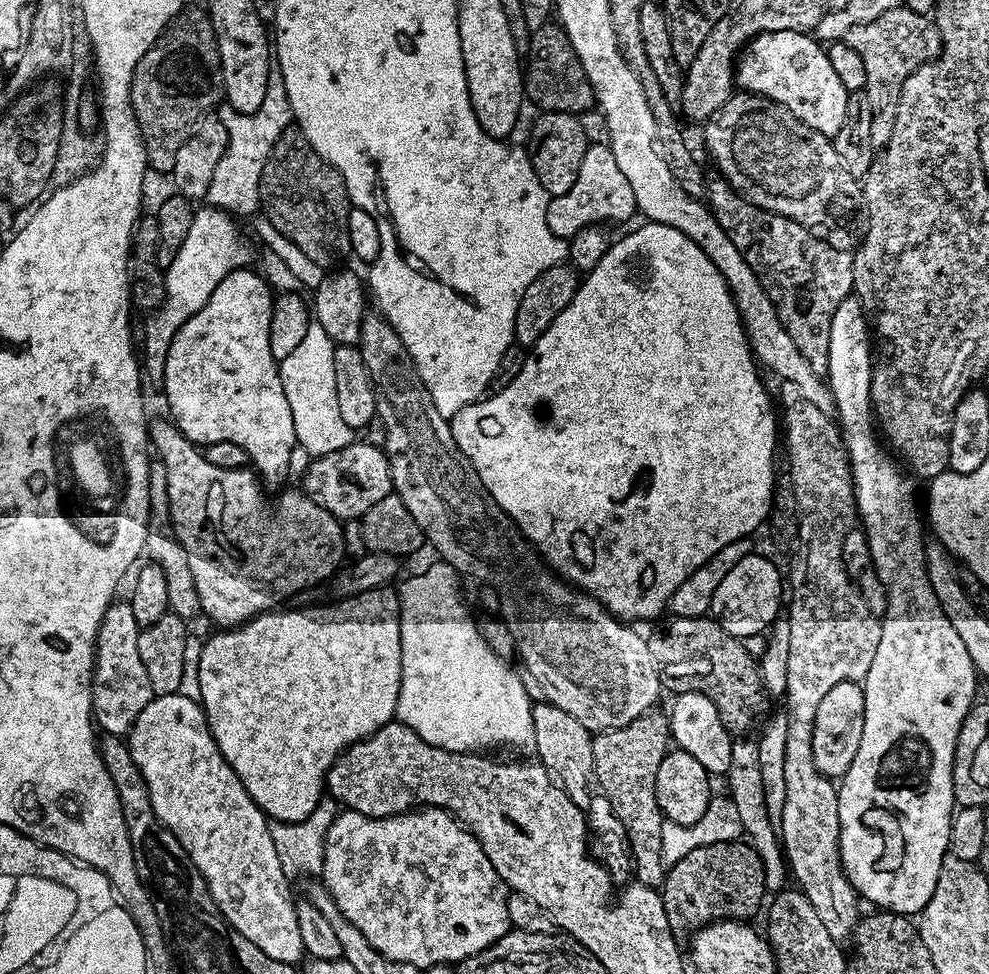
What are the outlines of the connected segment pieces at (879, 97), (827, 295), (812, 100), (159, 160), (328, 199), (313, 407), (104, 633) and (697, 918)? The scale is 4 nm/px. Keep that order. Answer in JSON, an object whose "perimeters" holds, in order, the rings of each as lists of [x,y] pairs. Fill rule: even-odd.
{"perimeters":[[[[897,6],[872,22],[854,26],[848,32],[846,43],[858,50],[858,55],[866,65],[864,91],[870,98],[870,138],[873,149],[883,150],[890,142],[890,134],[894,130],[902,86],[906,78],[918,70],[918,66],[931,64],[940,55],[940,31],[928,16],[914,14],[914,10]]],[[[723,178],[709,179],[706,184],[706,203],[712,217],[726,230],[730,242],[738,246],[742,258],[754,270],[758,282],[766,290],[774,310],[786,326],[786,334],[794,338],[794,346],[802,352],[814,374],[827,377],[830,358],[830,322],[834,310],[853,295],[853,253],[843,247],[820,240],[815,231],[804,228],[785,216],[767,212],[751,204]]],[[[807,31],[764,32],[748,41],[734,68],[737,89],[778,102],[818,134],[834,137],[846,122],[848,91],[842,86],[821,41]]],[[[185,7],[183,12],[179,12],[164,27],[164,32],[156,41],[155,46],[146,50],[142,62],[138,62],[132,75],[130,103],[146,150],[148,167],[153,173],[155,171],[164,172],[164,174],[171,173],[182,142],[186,142],[186,138],[196,127],[200,117],[211,113],[221,103],[223,94],[224,71],[220,65],[220,51],[212,29],[212,18],[203,7]]],[[[298,130],[286,131],[278,142],[274,142],[266,158],[266,166],[262,166],[258,208],[276,230],[302,250],[312,263],[325,270],[339,265],[339,260],[352,248],[348,219],[354,208],[342,174],[338,174],[333,164],[317,154]]],[[[310,326],[298,347],[278,364],[282,386],[290,402],[290,414],[294,414],[297,445],[303,451],[305,448],[312,458],[325,456],[342,447],[346,443],[344,434],[351,435],[354,430],[342,422],[341,415],[336,412],[334,352],[335,347],[326,332],[320,327]]],[[[113,602],[100,623],[96,639],[96,664],[92,667],[92,715],[101,733],[127,737],[142,710],[153,698],[150,678],[146,678],[146,666],[138,658],[138,634],[140,624],[134,622],[134,610],[127,602]]],[[[743,839],[698,846],[667,869],[662,895],[666,918],[677,934],[691,933],[717,920],[751,921],[766,900],[762,858]]]]}

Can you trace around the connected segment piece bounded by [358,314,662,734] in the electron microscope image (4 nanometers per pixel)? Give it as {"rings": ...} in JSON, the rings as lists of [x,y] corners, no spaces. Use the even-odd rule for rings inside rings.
{"rings":[[[379,314],[365,315],[361,322],[361,334],[358,343],[358,349],[366,364],[366,369],[369,370],[369,376],[372,379],[373,392],[376,395],[376,417],[384,427],[384,441],[382,447],[384,455],[388,458],[390,466],[390,474],[392,475],[392,486],[395,495],[402,498],[402,502],[406,506],[406,510],[410,510],[410,518],[414,518],[414,522],[418,522],[418,526],[424,531],[424,539],[429,545],[433,544],[436,547],[436,552],[441,556],[443,563],[449,569],[456,570],[460,568],[459,575],[473,576],[481,585],[488,585],[497,592],[500,596],[500,606],[498,611],[499,619],[503,620],[505,626],[510,630],[510,634],[516,643],[515,655],[520,656],[520,660],[524,663],[524,668],[530,675],[536,679],[538,687],[544,691],[543,699],[549,704],[558,706],[562,710],[566,710],[566,714],[570,714],[570,718],[578,718],[578,722],[582,722],[582,726],[586,726],[588,731],[597,734],[604,731],[612,731],[618,727],[624,727],[630,722],[634,722],[639,716],[646,715],[647,712],[653,711],[657,707],[656,699],[662,693],[662,685],[658,678],[658,670],[654,670],[654,662],[650,658],[650,646],[647,639],[642,635],[639,636],[632,628],[627,628],[623,619],[617,618],[598,603],[593,596],[589,596],[583,590],[574,590],[573,585],[565,582],[555,572],[549,570],[542,563],[542,557],[536,551],[533,545],[529,544],[524,539],[524,535],[520,532],[520,527],[511,520],[505,512],[498,506],[498,502],[494,502],[494,498],[486,490],[486,486],[482,486],[482,478],[478,478],[478,474],[474,470],[474,466],[462,454],[462,450],[458,450],[458,446],[452,437],[452,425],[442,415],[440,409],[434,406],[430,393],[424,389],[422,378],[417,374],[416,368],[412,365],[410,354],[406,350],[402,338],[388,324],[387,320]]]}

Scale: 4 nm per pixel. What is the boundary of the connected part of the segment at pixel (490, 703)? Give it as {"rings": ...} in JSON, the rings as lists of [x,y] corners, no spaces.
{"rings":[[[444,566],[440,568],[428,568],[424,573],[420,572],[417,576],[412,576],[408,584],[399,585],[398,595],[400,597],[400,637],[402,638],[402,682],[400,683],[400,693],[398,694],[398,706],[396,707],[395,719],[414,730],[418,738],[430,742],[430,746],[438,746],[442,750],[451,752],[478,752],[485,750],[496,750],[492,748],[524,748],[534,745],[534,718],[530,709],[530,699],[528,692],[520,688],[516,680],[508,672],[504,672],[503,663],[498,662],[497,657],[489,653],[486,642],[481,640],[479,631],[474,630],[474,620],[464,616],[464,604],[456,600],[456,593],[460,588],[456,585],[457,577],[450,574],[449,569]]]}

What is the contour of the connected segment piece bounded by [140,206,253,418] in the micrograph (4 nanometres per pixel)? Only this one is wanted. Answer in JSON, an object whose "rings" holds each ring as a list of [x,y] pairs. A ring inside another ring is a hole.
{"rings":[[[200,207],[192,213],[192,225],[190,234],[186,234],[186,242],[182,242],[174,262],[170,262],[164,273],[164,301],[145,319],[148,321],[144,324],[140,392],[144,413],[149,418],[164,418],[169,415],[168,399],[164,393],[164,371],[166,354],[170,354],[170,342],[174,342],[174,334],[178,334],[185,322],[194,318],[194,314],[198,314],[198,310],[202,310],[202,306],[210,302],[210,294],[214,294],[218,282],[222,282],[226,274],[247,268],[253,263],[252,248],[240,237],[235,224],[237,221],[219,208]]]}

